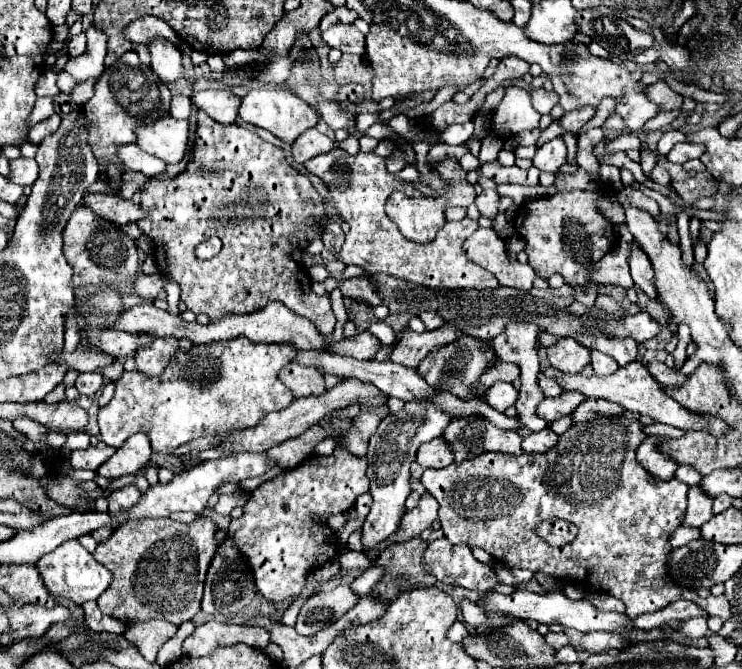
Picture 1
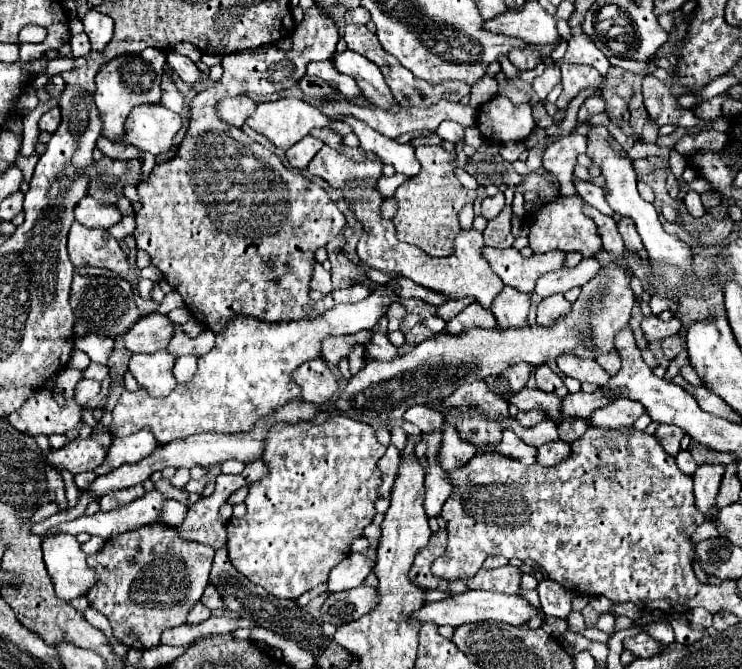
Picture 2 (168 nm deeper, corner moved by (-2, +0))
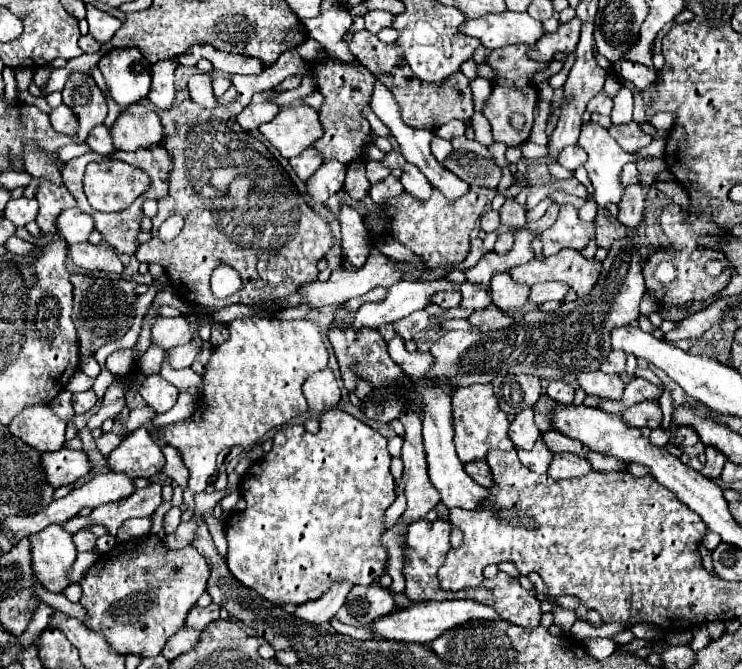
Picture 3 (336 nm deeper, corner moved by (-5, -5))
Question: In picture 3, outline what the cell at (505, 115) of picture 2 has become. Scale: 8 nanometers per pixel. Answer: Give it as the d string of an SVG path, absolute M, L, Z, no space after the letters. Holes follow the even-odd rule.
M506 46L506 48L486 52L486 64L494 70L496 78L492 80L492 94L488 96L488 100L484 102L480 112L488 118L488 122L492 126L494 140L504 142L506 146L518 146L518 144L524 144L528 140L530 128L532 128L532 110L538 102L538 92L536 92L536 86L532 84L532 78L542 68L550 66L550 62L532 60L528 56L528 50L530 50L530 46ZM512 114L522 114L524 116L522 130L516 130L510 124Z

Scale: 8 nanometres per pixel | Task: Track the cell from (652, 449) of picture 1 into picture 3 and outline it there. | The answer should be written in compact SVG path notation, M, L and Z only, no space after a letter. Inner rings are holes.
M684 426L678 430L678 436L674 438L674 444L676 446L694 446L698 442L698 434L690 428L690 426Z

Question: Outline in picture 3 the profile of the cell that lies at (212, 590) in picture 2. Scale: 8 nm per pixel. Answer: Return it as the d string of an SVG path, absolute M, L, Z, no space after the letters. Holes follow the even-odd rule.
M210 604L206 608L200 608L200 606L192 606L190 608L190 614L186 616L186 628L192 628L192 630L204 630L204 626L208 626L210 622L218 620L218 612L220 612L220 606L218 604Z

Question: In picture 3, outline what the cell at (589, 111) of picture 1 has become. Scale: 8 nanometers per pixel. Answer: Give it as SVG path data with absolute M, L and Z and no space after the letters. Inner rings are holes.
M596 94L588 106L586 106L588 112L598 112L598 114L610 114L612 112L612 96L608 94Z

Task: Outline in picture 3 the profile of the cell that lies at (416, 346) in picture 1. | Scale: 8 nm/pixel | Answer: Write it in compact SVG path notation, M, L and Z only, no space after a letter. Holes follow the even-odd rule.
M484 308L484 310L476 310L470 318L468 318L478 330L482 332L490 332L490 330L502 330L506 326L510 326L514 322L514 318L506 316L500 310L492 310L492 308Z

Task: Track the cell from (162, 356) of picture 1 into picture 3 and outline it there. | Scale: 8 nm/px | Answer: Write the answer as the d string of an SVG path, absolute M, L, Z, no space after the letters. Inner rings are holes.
M148 376L140 388L140 394L156 414L162 414L176 404L178 388L166 382L162 376Z

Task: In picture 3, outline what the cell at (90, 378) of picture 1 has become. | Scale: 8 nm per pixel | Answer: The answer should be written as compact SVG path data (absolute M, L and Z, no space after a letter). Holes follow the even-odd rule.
M86 390L86 392L80 392L80 394L74 394L72 396L72 406L74 406L74 412L76 414L84 414L88 412L94 404L96 404L96 394L92 390Z

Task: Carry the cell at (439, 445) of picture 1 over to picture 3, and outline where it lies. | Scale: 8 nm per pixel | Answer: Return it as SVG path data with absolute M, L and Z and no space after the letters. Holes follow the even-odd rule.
M482 460L482 462L470 462L470 466L464 466L464 470L480 486L484 486L484 488L492 488L494 486L492 474L490 474L490 466L486 464L486 460Z

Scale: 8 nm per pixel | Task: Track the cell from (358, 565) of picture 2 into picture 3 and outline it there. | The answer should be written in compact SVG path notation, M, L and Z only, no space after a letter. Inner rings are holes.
M338 582L332 586L332 590L328 590L322 598L318 598L318 602L306 602L302 606L296 608L294 616L302 622L308 624L322 624L328 622L330 618L336 616L336 612L342 608L346 594L350 592L350 584L348 582Z

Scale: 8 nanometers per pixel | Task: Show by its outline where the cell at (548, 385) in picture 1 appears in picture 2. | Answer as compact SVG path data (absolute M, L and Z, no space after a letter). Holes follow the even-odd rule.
M539 365L535 369L535 381L537 381L537 389L541 389L545 393L555 393L557 397L567 395L567 387L563 385L561 377L555 375L547 365Z

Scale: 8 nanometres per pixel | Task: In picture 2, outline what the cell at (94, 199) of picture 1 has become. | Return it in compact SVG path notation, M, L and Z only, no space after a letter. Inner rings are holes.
M83 197L83 201L79 201L77 209L75 209L75 219L87 227L93 229L109 229L113 225L117 225L123 215L119 213L119 209L111 203L103 203L101 199L95 197Z

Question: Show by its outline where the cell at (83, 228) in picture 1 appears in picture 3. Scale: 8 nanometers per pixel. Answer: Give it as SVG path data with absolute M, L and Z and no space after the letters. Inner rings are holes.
M82 242L78 246L70 246L70 256L74 264L84 270L104 270L114 274L120 274L124 270L116 250L106 244Z

